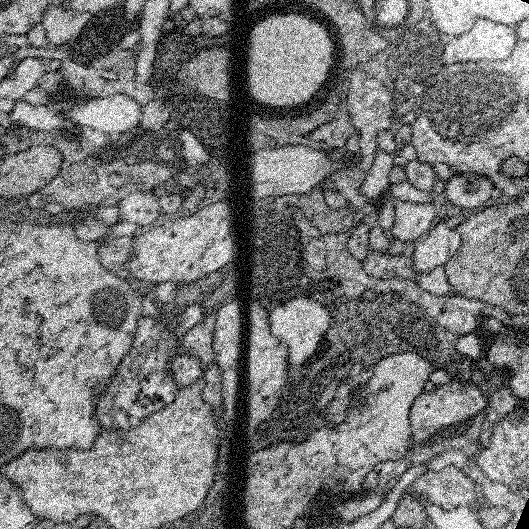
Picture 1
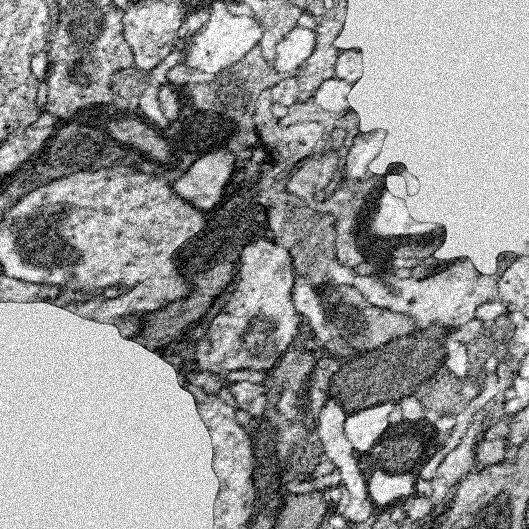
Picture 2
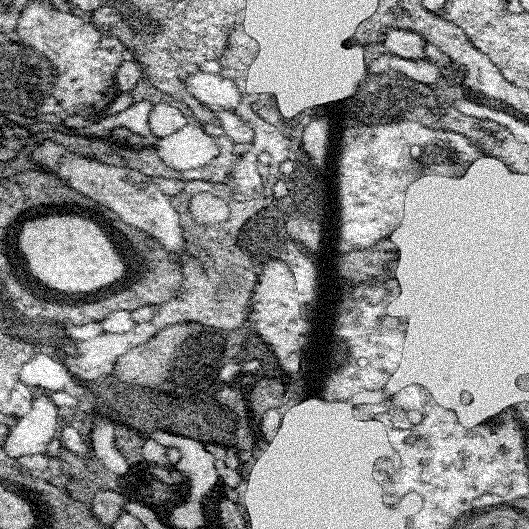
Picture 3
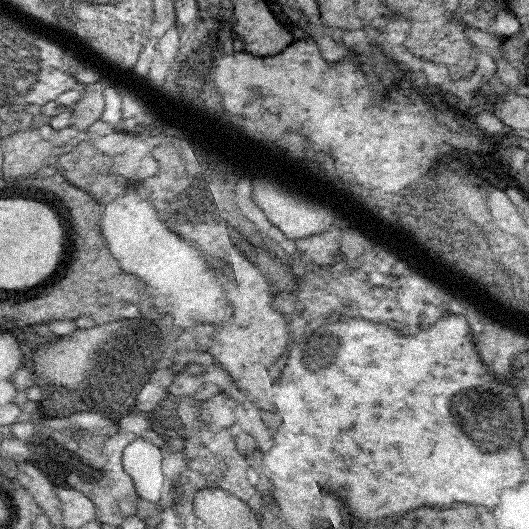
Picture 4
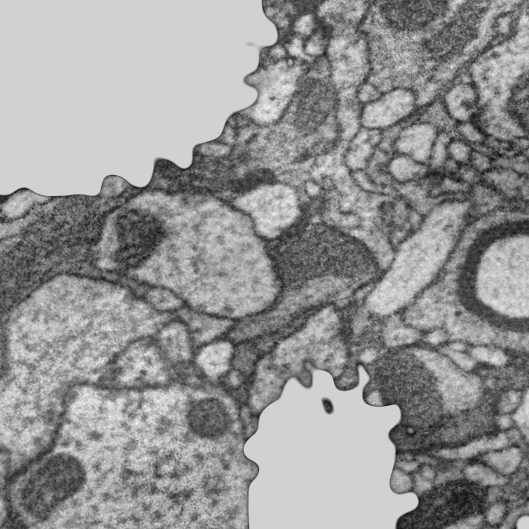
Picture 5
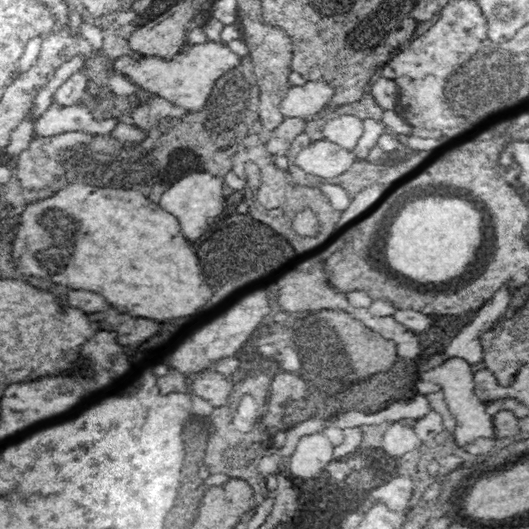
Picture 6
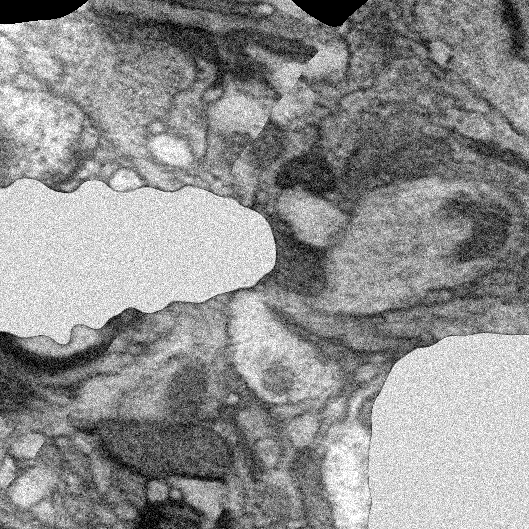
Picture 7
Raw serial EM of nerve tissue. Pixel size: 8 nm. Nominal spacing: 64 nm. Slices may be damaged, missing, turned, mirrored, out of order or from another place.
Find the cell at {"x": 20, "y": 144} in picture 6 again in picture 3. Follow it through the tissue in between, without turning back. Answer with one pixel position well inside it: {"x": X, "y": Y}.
{"x": 432, "y": 51}

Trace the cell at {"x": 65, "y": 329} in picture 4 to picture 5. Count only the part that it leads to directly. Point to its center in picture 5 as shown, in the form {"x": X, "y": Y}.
{"x": 492, "y": 357}

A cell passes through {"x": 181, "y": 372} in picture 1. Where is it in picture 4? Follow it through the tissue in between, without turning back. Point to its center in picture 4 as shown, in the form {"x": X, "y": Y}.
{"x": 351, "y": 242}

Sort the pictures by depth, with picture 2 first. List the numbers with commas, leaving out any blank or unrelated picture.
2, 7, 3, 6, 5, 1, 4

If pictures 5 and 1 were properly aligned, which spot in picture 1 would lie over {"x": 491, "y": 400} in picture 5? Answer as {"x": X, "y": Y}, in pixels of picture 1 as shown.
{"x": 210, "y": 45}

